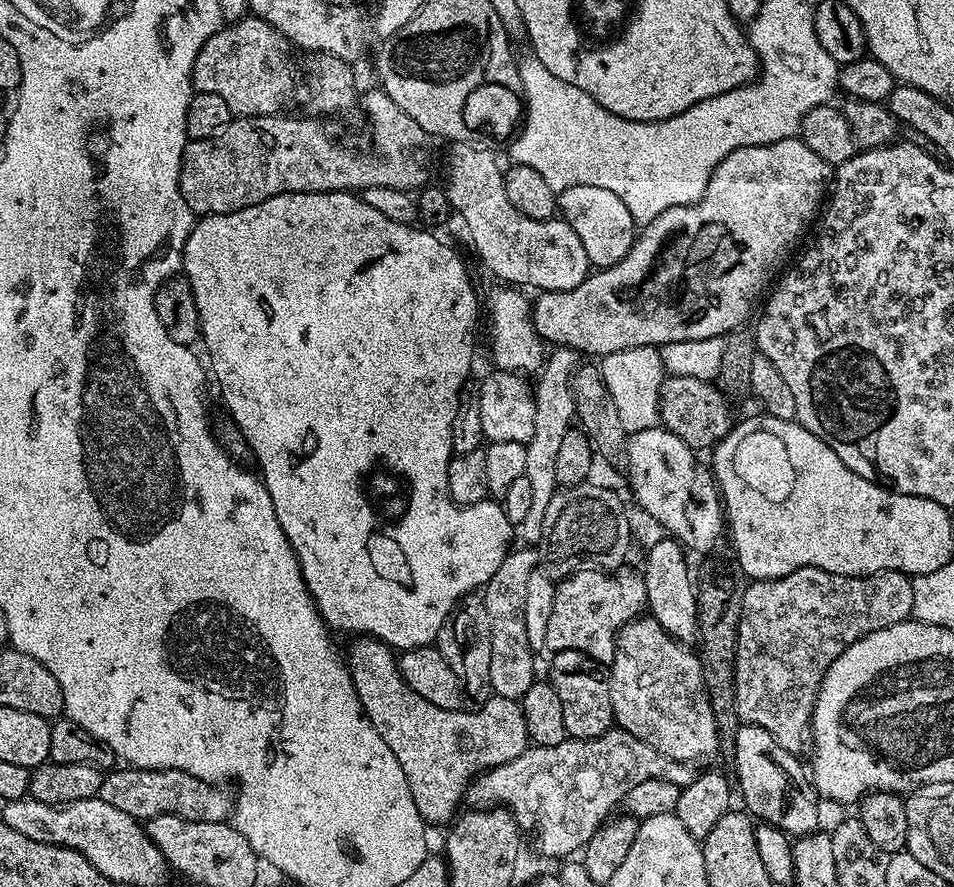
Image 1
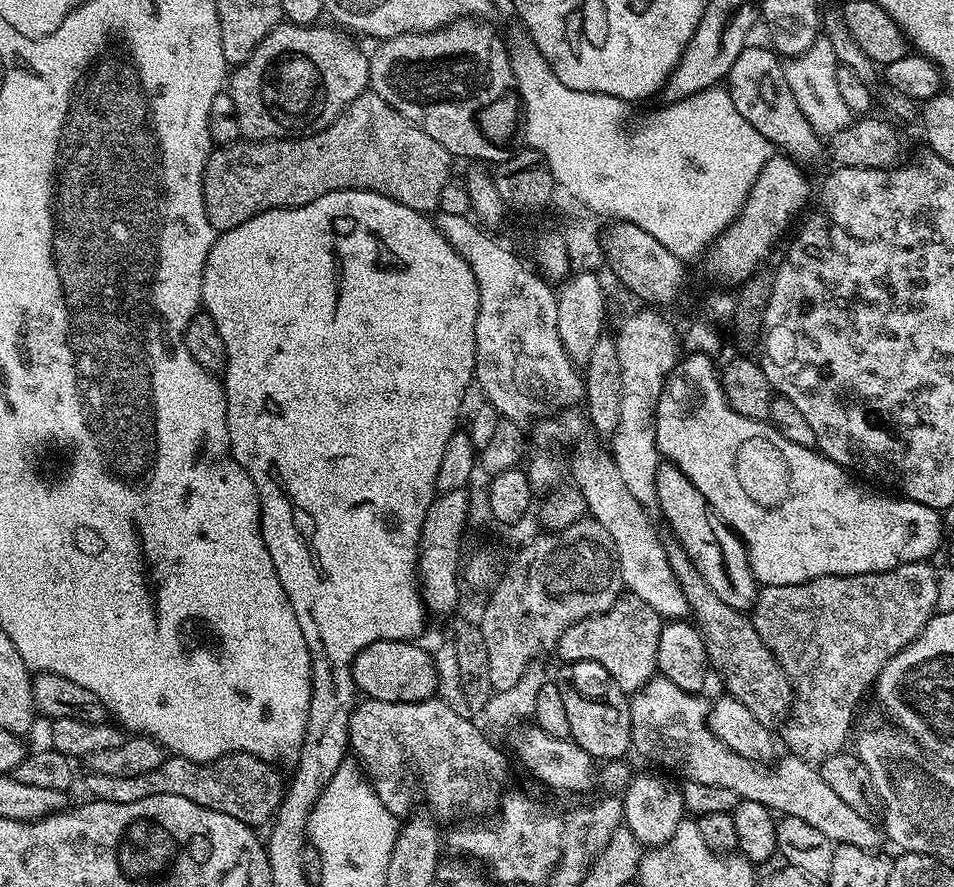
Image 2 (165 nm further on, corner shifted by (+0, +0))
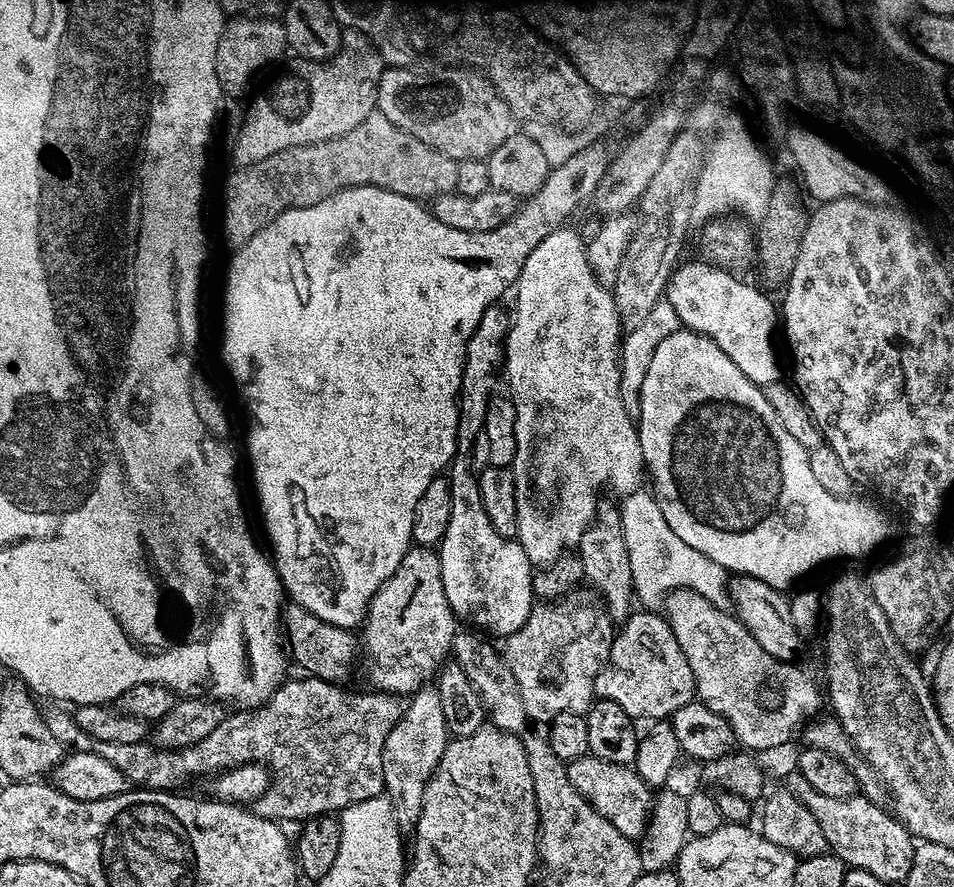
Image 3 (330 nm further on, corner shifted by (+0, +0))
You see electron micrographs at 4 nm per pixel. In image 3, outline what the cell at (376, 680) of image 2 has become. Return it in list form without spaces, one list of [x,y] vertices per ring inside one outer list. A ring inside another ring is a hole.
[[[289,603],[282,612],[282,636],[287,651],[296,659],[301,673],[317,680],[345,682],[356,668],[356,659],[362,656],[362,644],[355,631],[339,628],[330,622],[322,622],[301,604]]]

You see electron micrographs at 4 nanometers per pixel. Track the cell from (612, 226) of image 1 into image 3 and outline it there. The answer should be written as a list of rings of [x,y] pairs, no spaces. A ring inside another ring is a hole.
[[[706,262],[699,263],[681,263],[668,278],[666,302],[672,307],[677,321],[687,331],[705,336],[714,346],[718,346],[718,350],[722,350],[722,354],[726,354],[726,358],[730,358],[730,362],[734,362],[734,366],[738,366],[738,370],[746,374],[746,378],[750,378],[752,384],[767,386],[777,383],[781,377],[780,364],[776,361],[776,344],[772,341],[772,330],[775,324],[776,327],[778,324],[778,314],[774,304],[763,296],[765,293],[759,287],[751,288],[750,285],[735,280],[729,271],[721,267],[711,266]]]

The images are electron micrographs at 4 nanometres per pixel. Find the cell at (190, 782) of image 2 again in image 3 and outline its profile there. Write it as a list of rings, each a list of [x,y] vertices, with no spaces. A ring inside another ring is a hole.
[[[285,679],[267,704],[258,709],[240,710],[235,713],[237,716],[225,715],[224,721],[212,733],[206,734],[202,742],[189,748],[165,750],[148,742],[98,742],[90,738],[90,734],[82,734],[82,730],[78,730],[76,717],[71,711],[47,713],[46,719],[50,734],[54,734],[56,741],[65,750],[93,752],[101,756],[122,772],[129,785],[140,790],[176,790],[179,789],[179,784],[184,784],[195,776],[211,777],[213,774],[241,768],[243,764],[258,764],[270,773],[270,783],[267,790],[254,801],[254,811],[267,820],[303,822],[311,816],[339,814],[351,804],[363,804],[377,799],[384,792],[382,750],[390,730],[404,717],[405,701],[391,692],[367,690],[368,692],[360,692],[355,696],[352,692],[343,692],[339,683],[330,680],[300,679],[304,680]]]

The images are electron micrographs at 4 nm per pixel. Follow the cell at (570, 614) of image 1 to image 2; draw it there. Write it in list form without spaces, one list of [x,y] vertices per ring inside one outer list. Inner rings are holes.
[[[624,594],[614,602],[614,606],[610,606],[610,610],[597,616],[586,616],[569,626],[557,642],[554,652],[564,662],[589,660],[598,662],[598,666],[606,666],[610,678],[618,682],[623,692],[635,694],[657,675],[656,659],[661,627],[662,617],[653,606],[648,606],[642,598]]]

